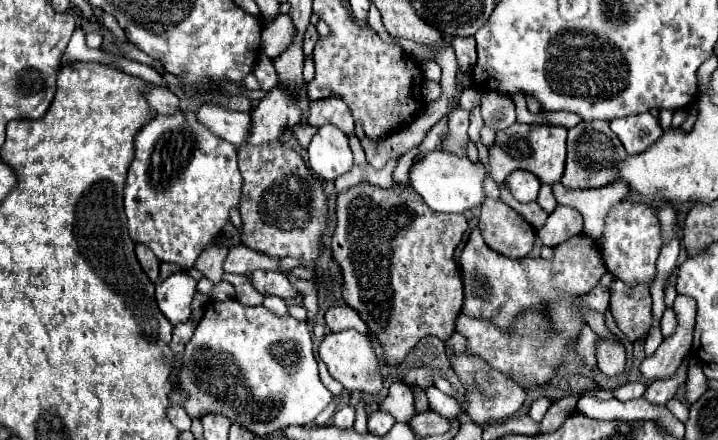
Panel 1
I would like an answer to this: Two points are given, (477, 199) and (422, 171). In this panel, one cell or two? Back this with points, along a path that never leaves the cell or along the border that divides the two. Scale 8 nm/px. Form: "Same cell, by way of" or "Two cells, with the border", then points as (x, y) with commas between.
Same cell, by way of (475, 197)

